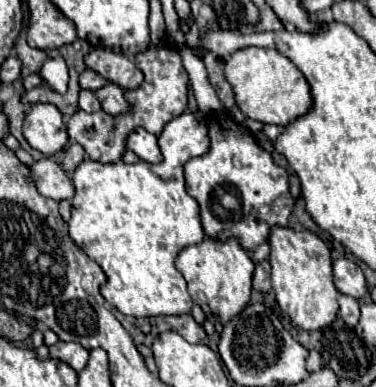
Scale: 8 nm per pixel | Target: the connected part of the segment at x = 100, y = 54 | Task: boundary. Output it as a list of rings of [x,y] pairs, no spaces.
[[[93,48],[85,56],[85,64],[87,68],[105,76],[109,82],[119,84],[121,88],[137,88],[143,82],[141,70],[125,54],[115,54],[105,48]]]

